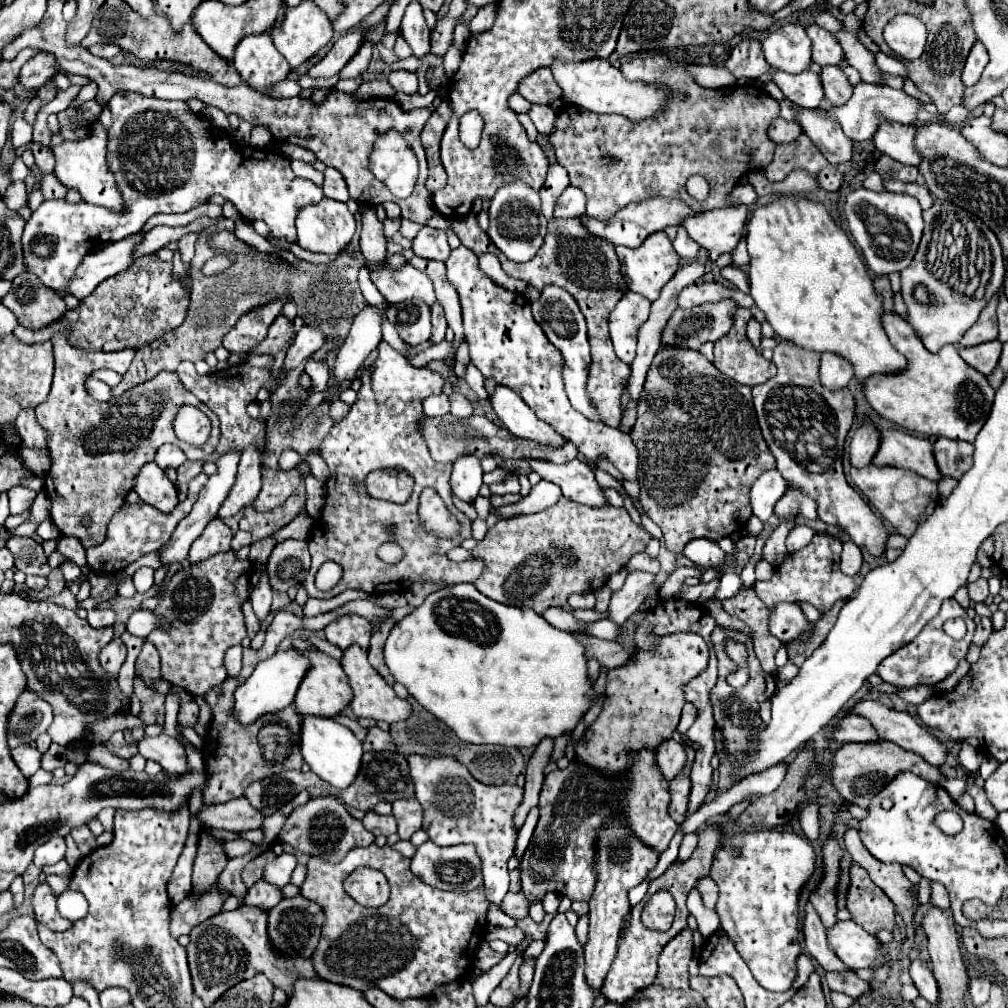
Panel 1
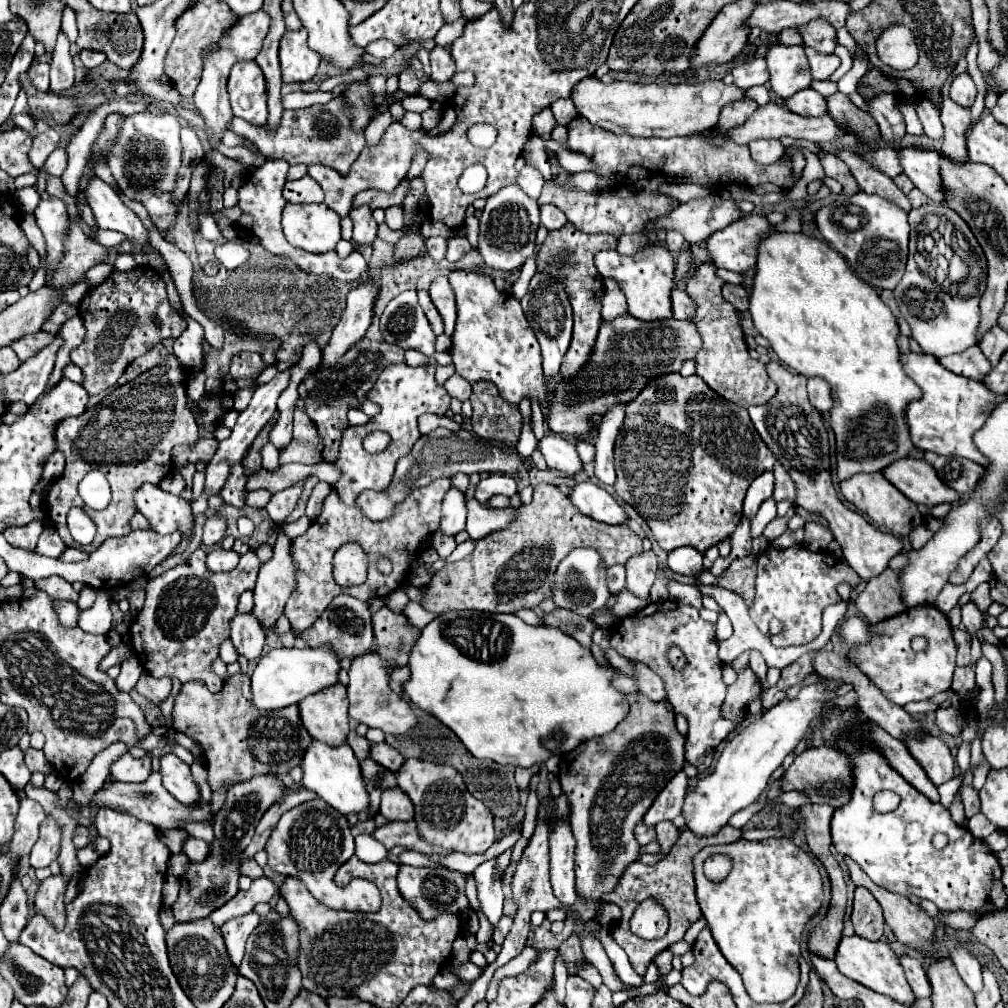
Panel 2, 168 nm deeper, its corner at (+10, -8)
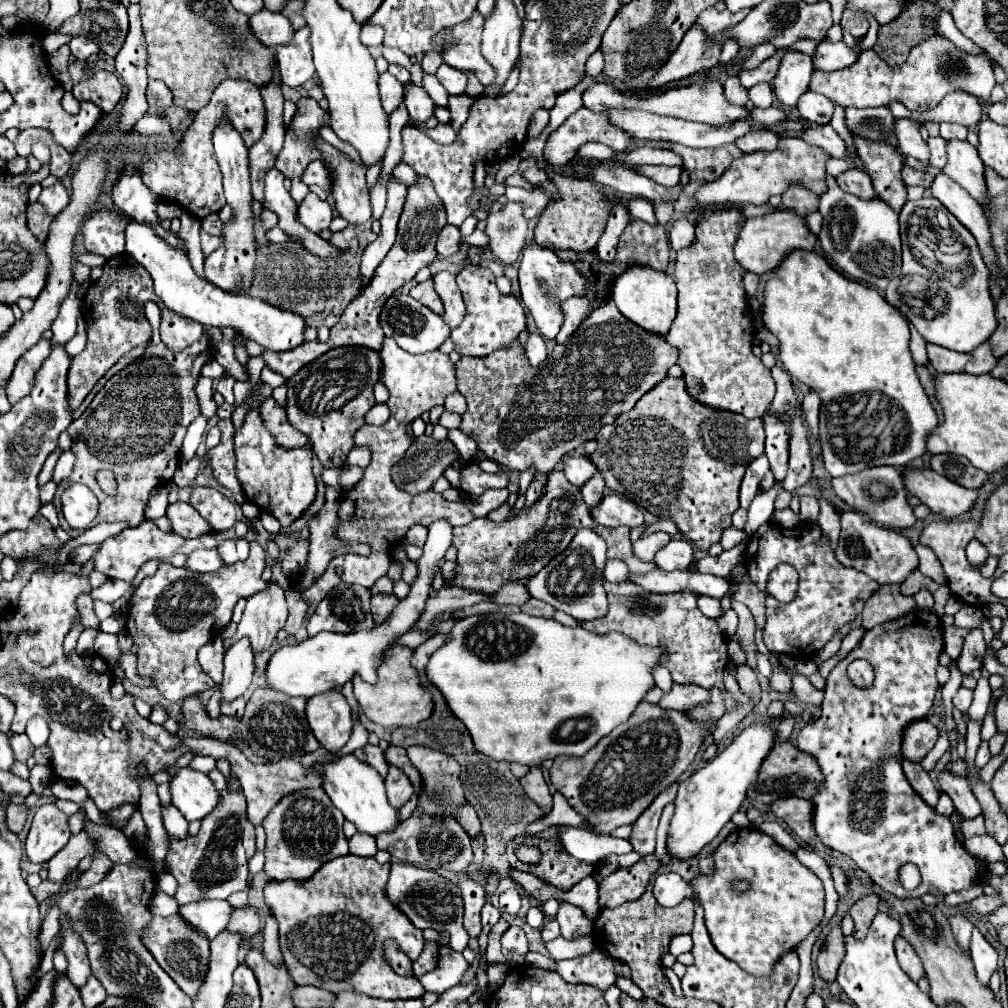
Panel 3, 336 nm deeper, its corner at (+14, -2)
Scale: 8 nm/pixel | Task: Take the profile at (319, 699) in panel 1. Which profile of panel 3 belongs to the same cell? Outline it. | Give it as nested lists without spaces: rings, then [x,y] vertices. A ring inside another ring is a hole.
[[[330,691],[308,699],[306,719],[314,737],[326,751],[338,753],[348,743],[352,733],[352,711],[342,693]]]

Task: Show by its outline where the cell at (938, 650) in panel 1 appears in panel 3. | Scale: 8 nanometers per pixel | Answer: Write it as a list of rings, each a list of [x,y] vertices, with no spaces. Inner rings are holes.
[[[916,611],[866,631],[860,645],[844,661],[840,661],[826,679],[822,703],[824,715],[820,717],[820,721],[802,727],[798,733],[798,749],[802,753],[812,755],[818,761],[820,771],[824,775],[824,783],[818,787],[816,795],[810,797],[810,803],[814,807],[812,823],[816,835],[826,847],[848,855],[862,871],[870,875],[870,879],[878,887],[900,899],[922,897],[934,887],[940,889],[942,895],[968,889],[982,873],[982,861],[970,855],[956,841],[950,817],[940,817],[934,809],[928,809],[928,805],[924,805],[920,797],[916,797],[902,771],[904,729],[914,721],[926,719],[930,713],[938,689],[936,667],[942,649],[944,641],[940,619],[928,611]],[[926,619],[934,621],[934,629],[928,625]],[[854,659],[866,659],[874,667],[874,683],[870,687],[856,689],[856,685],[850,681],[847,667]],[[906,863],[914,863],[922,875],[922,883],[914,891],[906,891],[898,877],[900,867]]]

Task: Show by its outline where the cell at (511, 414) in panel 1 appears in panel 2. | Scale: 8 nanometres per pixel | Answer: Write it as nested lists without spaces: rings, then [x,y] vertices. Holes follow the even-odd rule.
[[[546,435],[536,443],[536,451],[542,453],[548,467],[558,469],[566,475],[576,475],[582,471],[582,463],[574,449],[572,441],[566,441],[560,435]]]

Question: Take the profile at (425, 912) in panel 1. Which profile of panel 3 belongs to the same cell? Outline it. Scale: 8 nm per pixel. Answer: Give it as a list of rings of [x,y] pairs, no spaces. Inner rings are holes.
[[[344,855],[324,863],[312,877],[304,881],[270,881],[264,887],[264,901],[270,915],[278,921],[280,951],[284,955],[286,967],[296,985],[312,985],[326,989],[330,993],[358,991],[378,999],[414,999],[424,995],[424,987],[416,977],[400,977],[384,961],[384,941],[396,939],[400,949],[410,957],[418,959],[424,949],[422,931],[416,929],[386,897],[384,885],[388,881],[390,863],[380,865],[374,857]]]

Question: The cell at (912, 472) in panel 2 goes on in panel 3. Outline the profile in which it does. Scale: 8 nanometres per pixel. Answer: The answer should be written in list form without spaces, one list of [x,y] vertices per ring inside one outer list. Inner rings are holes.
[[[932,469],[904,471],[904,483],[910,493],[932,509],[932,513],[946,519],[972,511],[978,501],[978,493],[974,489],[960,487]]]

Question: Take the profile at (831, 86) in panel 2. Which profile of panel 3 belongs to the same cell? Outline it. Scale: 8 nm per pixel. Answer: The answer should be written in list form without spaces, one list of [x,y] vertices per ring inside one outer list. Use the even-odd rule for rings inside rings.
[[[948,93],[944,101],[930,111],[924,113],[908,111],[901,103],[890,103],[888,107],[894,118],[909,118],[914,121],[946,121],[946,123],[960,123],[966,127],[976,127],[980,123],[980,101],[976,97],[968,97],[968,93]]]

